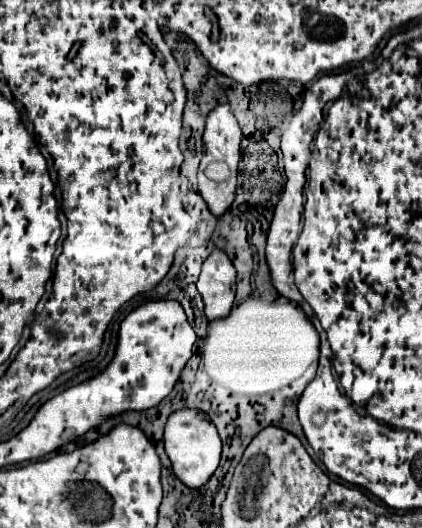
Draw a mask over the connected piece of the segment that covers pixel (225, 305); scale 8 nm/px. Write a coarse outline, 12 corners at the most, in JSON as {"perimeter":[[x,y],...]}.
{"perimeter":[[223,249],[205,259],[197,291],[209,321],[229,315],[235,265]]}

